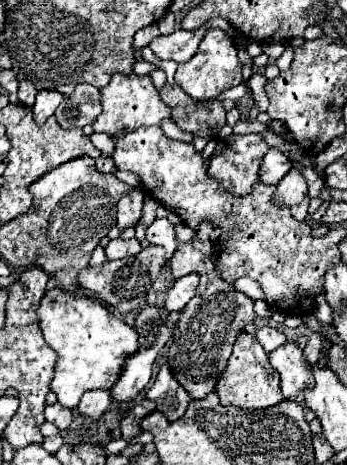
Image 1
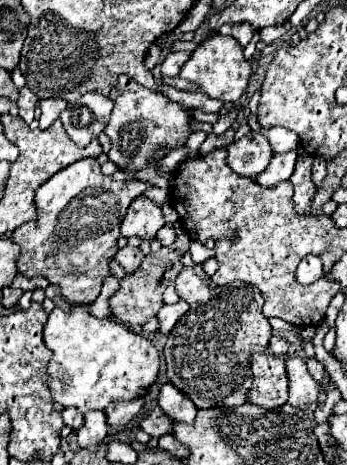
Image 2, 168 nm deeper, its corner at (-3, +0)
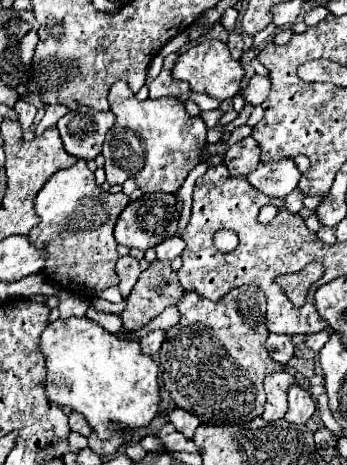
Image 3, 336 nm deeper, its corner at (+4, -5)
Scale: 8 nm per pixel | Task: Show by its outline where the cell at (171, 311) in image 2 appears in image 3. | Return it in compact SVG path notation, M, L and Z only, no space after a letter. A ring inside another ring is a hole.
M156 330L156 332L148 334L148 336L144 336L144 338L140 340L142 352L144 352L146 356L154 356L154 354L160 350L162 342L164 342L164 334L166 334L164 330Z

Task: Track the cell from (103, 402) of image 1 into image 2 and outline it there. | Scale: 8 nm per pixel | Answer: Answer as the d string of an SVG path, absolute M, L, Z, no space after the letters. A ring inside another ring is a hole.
M87 411L83 427L77 429L77 441L81 447L97 447L107 431L107 415L103 411Z

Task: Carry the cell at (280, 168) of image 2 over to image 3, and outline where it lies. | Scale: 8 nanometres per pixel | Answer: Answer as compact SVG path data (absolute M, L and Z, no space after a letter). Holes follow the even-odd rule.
M290 160L280 162L260 162L258 168L248 174L248 182L266 196L284 198L288 196L300 180L300 170Z

